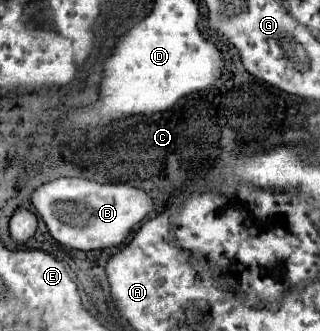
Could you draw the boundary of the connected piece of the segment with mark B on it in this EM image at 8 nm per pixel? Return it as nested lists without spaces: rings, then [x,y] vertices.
[[[56,178],[46,182],[30,194],[30,202],[42,216],[52,238],[76,250],[120,246],[128,234],[154,210],[152,200],[144,190],[128,184],[98,184],[84,178]]]

